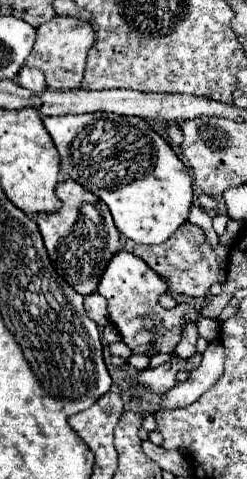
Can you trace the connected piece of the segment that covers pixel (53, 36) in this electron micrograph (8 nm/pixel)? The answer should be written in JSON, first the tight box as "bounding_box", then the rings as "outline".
{"bounding_box":[27,16,95,90],"outline":[[[55,16],[53,20],[45,22],[43,26],[37,28],[37,40],[27,56],[27,66],[41,68],[45,72],[47,86],[51,90],[73,90],[79,88],[85,72],[85,60],[87,52],[95,42],[95,32],[93,28],[77,18],[63,18]]]}

